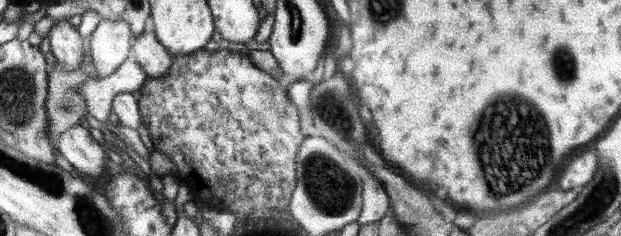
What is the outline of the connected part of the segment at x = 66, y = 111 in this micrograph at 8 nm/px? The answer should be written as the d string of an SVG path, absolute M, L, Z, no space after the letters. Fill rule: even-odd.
M89 53L88 57L86 57L83 63L76 69L66 69L57 61L52 72L48 74L48 95L45 99L45 107L48 113L49 138L54 147L57 147L60 134L63 131L70 129L73 125L85 124L85 118L88 117L89 114L86 111L87 105L82 94L79 92L79 87L81 87L89 77L99 77Z

